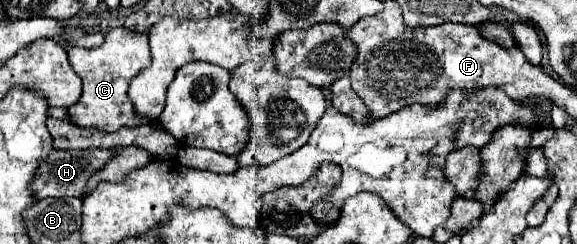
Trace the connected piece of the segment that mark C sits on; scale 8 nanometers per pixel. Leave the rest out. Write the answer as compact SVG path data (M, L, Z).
M118 27L106 33L106 39L98 49L70 47L68 59L84 85L80 101L66 109L68 121L72 125L88 127L88 129L102 129L102 131L112 133L122 127L140 127L140 125L152 123L136 115L136 109L128 97L128 85L132 77L140 73L140 69L146 69L152 63L146 35L132 33L132 31L126 31L124 27Z

